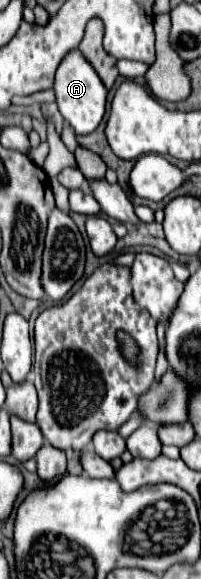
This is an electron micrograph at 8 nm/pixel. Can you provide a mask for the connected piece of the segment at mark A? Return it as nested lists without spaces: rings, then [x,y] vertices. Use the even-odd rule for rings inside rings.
[[[70,50],[60,62],[56,70],[56,80],[54,80],[54,92],[56,92],[56,104],[60,108],[60,114],[74,128],[76,134],[90,134],[98,128],[106,112],[108,90],[80,50]]]

